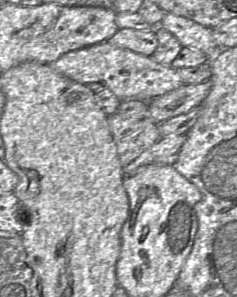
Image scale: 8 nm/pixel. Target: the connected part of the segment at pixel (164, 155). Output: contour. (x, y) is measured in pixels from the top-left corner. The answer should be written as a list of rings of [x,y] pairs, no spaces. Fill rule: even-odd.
[[[186,134],[161,137],[133,162],[123,167],[124,175],[132,175],[146,165],[173,165],[185,140]]]

